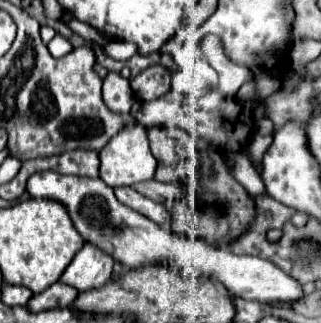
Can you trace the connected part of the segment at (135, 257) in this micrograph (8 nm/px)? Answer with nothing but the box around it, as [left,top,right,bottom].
[26,172,304,304]

